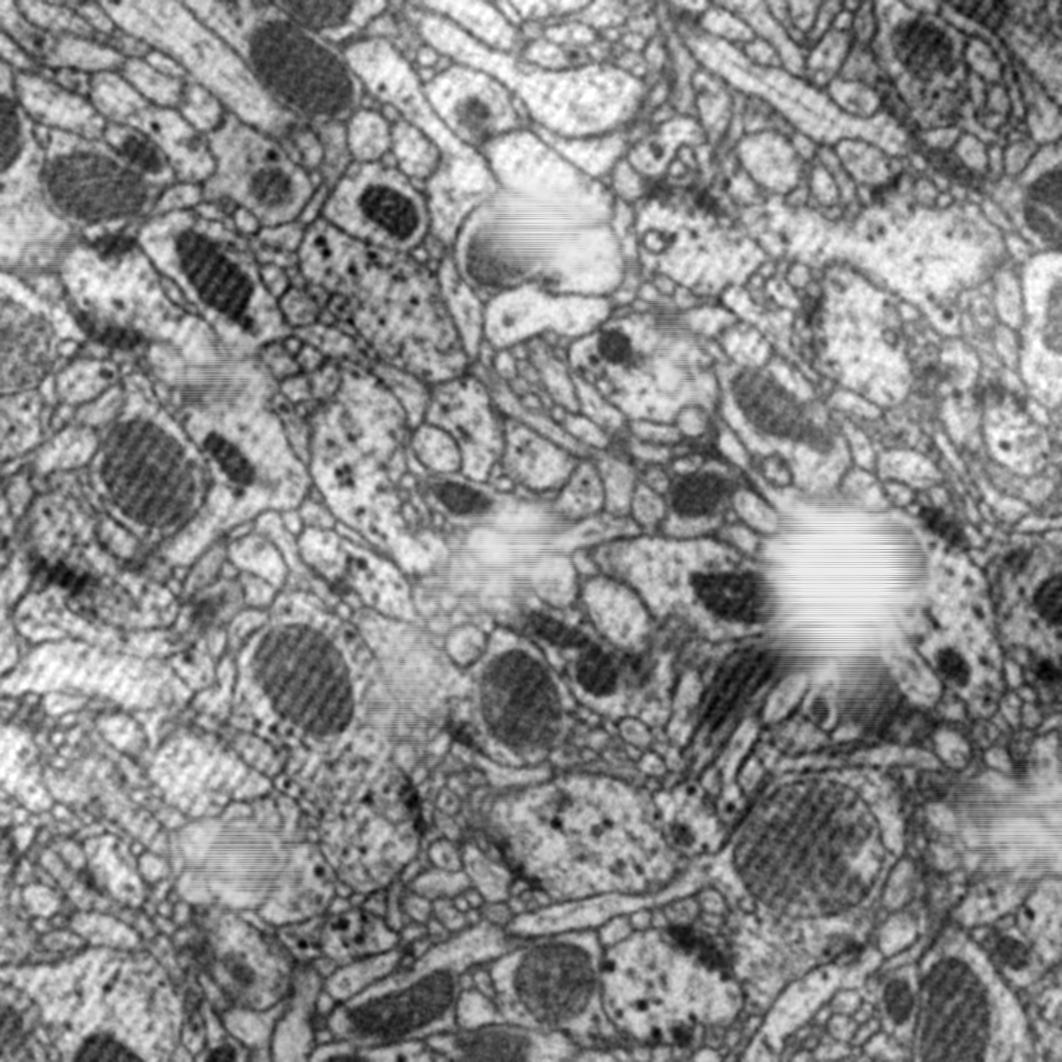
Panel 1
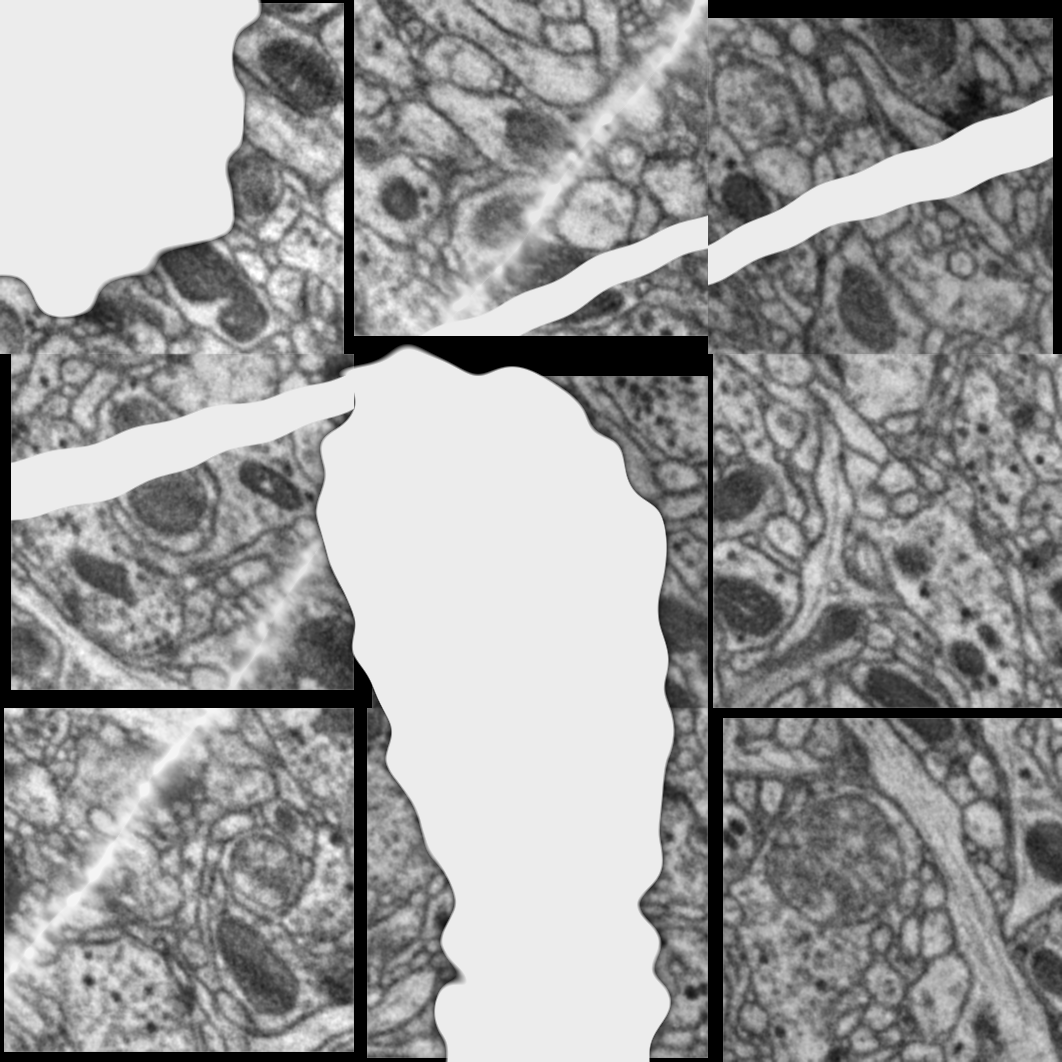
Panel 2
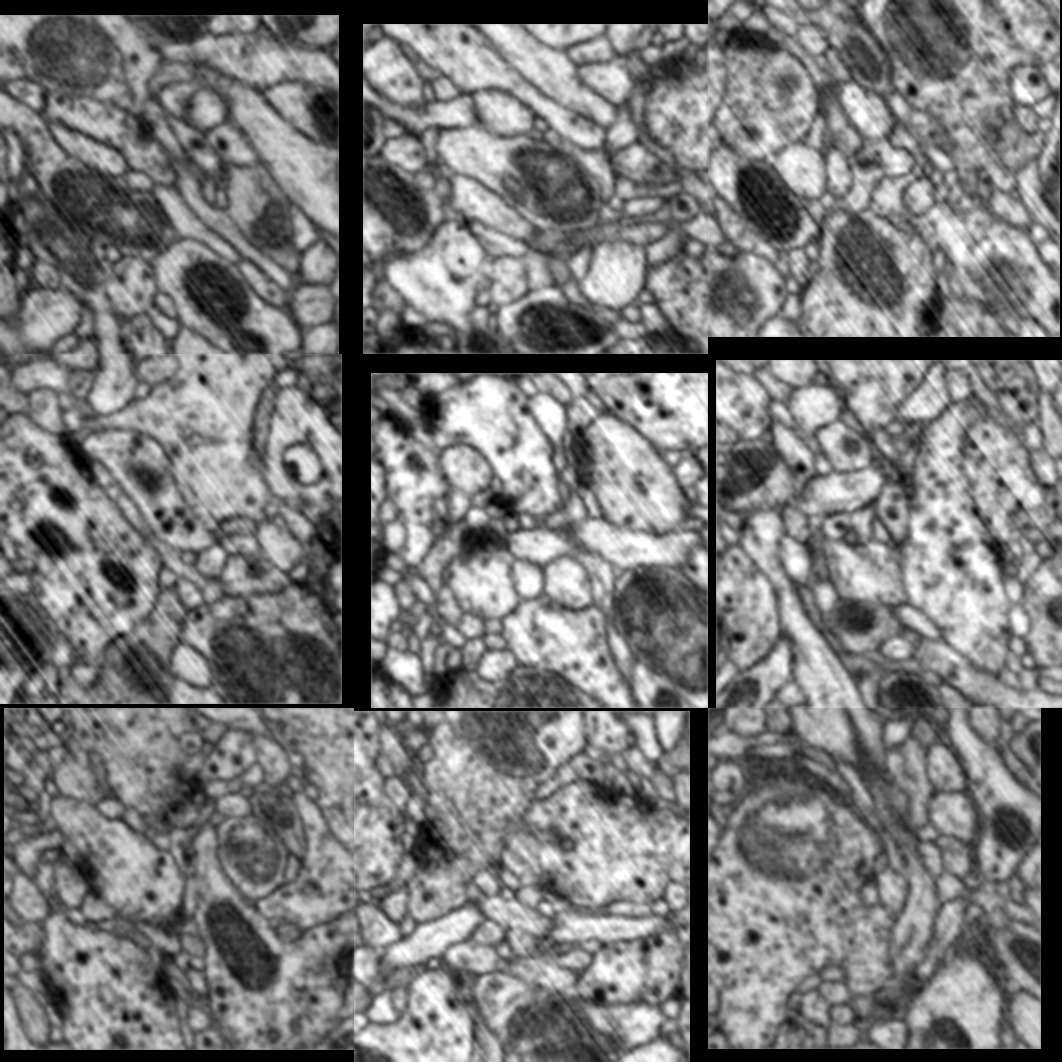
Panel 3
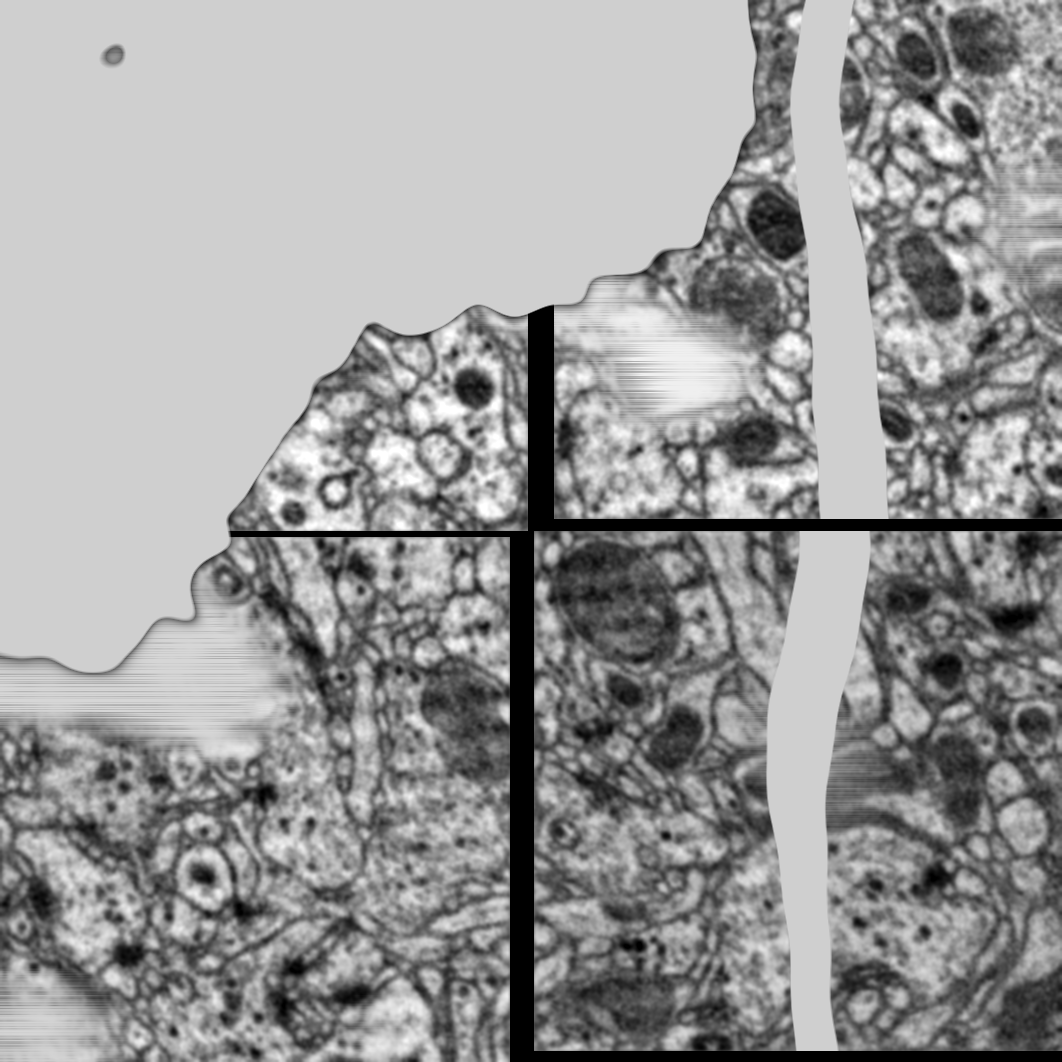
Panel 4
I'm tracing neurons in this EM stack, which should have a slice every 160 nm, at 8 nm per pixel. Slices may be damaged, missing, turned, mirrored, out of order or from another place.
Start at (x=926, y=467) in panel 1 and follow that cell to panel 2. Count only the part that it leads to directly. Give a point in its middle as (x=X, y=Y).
(x=896, y=478)

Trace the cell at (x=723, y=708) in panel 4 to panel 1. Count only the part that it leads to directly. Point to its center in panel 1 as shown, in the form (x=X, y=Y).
(x=784, y=699)

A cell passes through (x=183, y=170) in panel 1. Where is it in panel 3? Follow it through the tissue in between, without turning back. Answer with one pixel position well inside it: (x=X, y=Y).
(x=104, y=122)

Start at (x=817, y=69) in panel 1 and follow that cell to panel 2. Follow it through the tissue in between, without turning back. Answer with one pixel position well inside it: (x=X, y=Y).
(x=927, y=48)

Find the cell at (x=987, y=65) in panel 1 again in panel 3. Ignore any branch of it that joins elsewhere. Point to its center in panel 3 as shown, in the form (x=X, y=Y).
(x=1028, y=86)

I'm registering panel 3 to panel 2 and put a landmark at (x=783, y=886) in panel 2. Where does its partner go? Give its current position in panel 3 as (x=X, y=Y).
(x=735, y=861)

